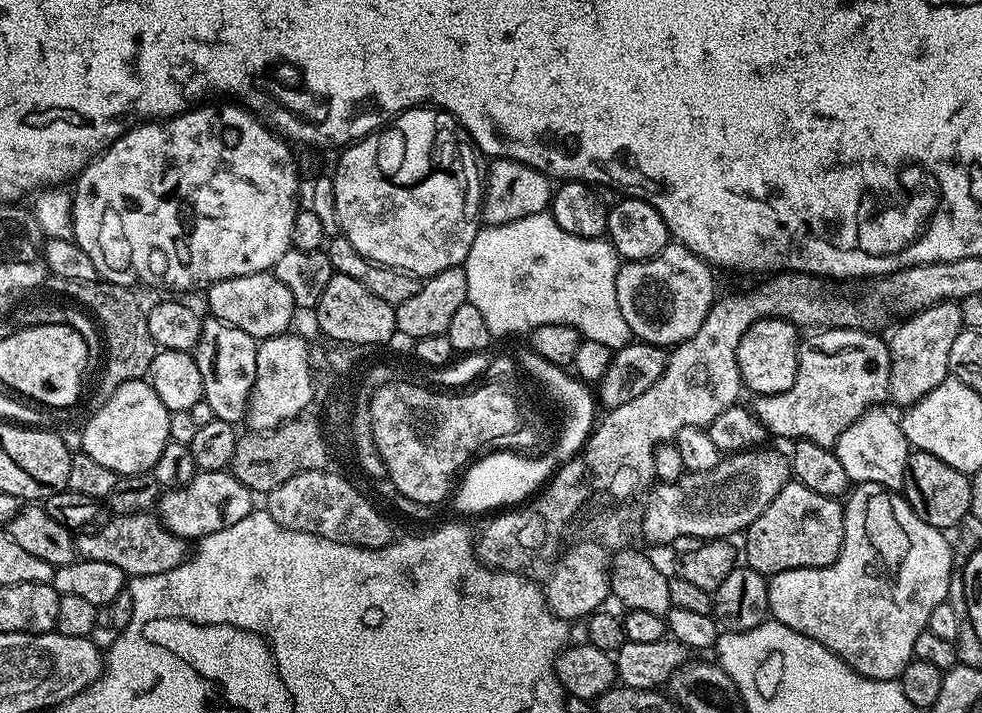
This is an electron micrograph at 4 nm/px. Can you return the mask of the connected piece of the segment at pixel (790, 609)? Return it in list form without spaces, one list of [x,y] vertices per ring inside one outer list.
[[[856,484],[847,493],[844,504],[844,547],[840,549],[838,558],[830,566],[825,568],[799,568],[798,570],[786,570],[771,577],[768,583],[768,611],[771,619],[790,626],[790,630],[798,630],[798,634],[806,634],[806,638],[814,638],[822,646],[826,646],[838,658],[842,658],[858,674],[875,680],[899,681],[902,670],[914,659],[914,641],[918,634],[926,631],[930,622],[930,613],[934,606],[945,603],[949,599],[948,587],[952,584],[952,545],[949,537],[939,528],[928,525],[915,513],[905,497],[899,491],[891,488],[883,488],[881,484]]]

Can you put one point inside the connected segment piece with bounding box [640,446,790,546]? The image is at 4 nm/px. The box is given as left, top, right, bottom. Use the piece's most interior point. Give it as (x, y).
(749, 479)

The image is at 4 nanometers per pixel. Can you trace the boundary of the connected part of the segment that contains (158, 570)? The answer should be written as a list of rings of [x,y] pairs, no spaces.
[[[139,512],[125,516],[112,516],[102,526],[93,532],[82,532],[75,537],[76,555],[81,560],[90,562],[111,562],[122,570],[125,577],[149,576],[150,574],[166,574],[166,570],[174,570],[189,555],[190,548],[183,536],[174,535],[160,520],[159,515],[152,512]]]

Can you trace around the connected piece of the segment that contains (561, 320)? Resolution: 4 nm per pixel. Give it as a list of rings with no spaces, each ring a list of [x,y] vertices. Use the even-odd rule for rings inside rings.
[[[545,210],[530,214],[530,218],[518,218],[518,222],[481,227],[462,267],[466,274],[468,303],[478,306],[493,337],[512,336],[515,332],[528,334],[543,324],[565,324],[581,332],[583,339],[602,342],[602,346],[615,350],[624,348],[633,339],[626,318],[622,318],[622,310],[618,310],[616,275],[621,263],[611,240],[587,240],[566,234],[566,230],[554,222],[551,211]]]

